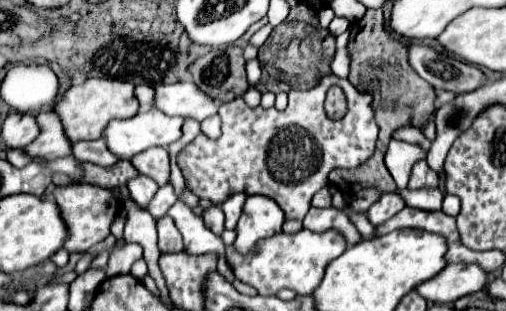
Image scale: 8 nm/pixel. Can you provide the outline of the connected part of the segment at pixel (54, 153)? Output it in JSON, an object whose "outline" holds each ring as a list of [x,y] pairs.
{"outline":[[[37,112],[37,124],[39,124],[39,136],[29,144],[23,146],[23,152],[35,160],[55,160],[71,154],[71,142],[67,142],[67,136],[63,134],[59,118],[51,112]]]}

